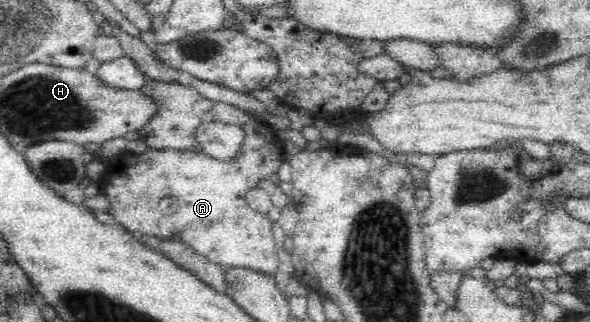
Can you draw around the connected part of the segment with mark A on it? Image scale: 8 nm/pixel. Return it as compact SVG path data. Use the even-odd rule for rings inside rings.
M250 116L242 128L245 130L243 145L240 155L233 162L223 162L203 151L190 149L179 151L149 148L140 155L121 153L106 164L105 174L98 180L100 193L103 193L110 203L106 219L132 234L154 235L163 240L183 242L206 260L222 267L249 267L255 271L275 274L279 258L271 232L273 223L267 218L267 214L256 212L247 205L246 195L251 188L258 187L259 179L269 179L272 174L277 174L281 164L286 161L283 141L278 138L273 128ZM163 197L175 197L177 210L165 213L163 209L159 209L159 201Z

